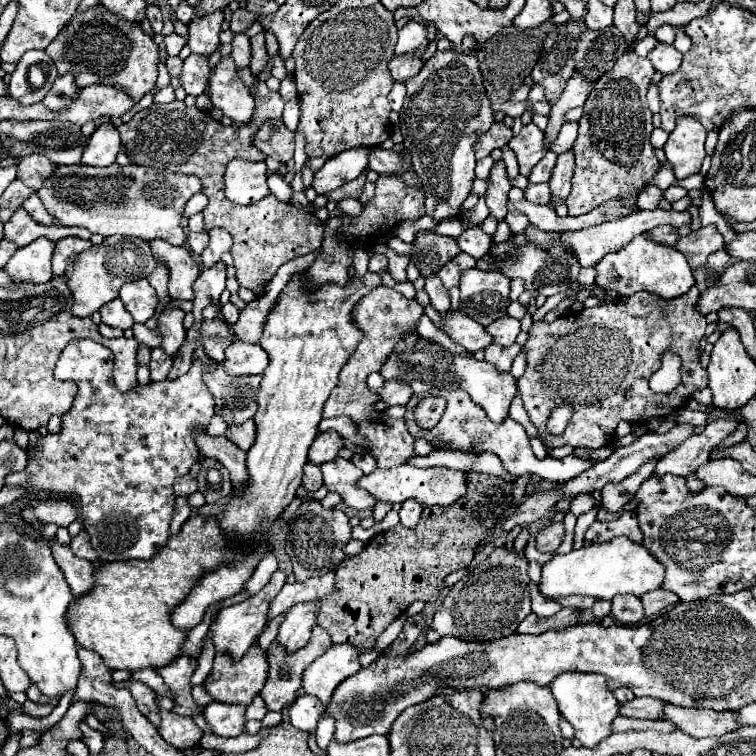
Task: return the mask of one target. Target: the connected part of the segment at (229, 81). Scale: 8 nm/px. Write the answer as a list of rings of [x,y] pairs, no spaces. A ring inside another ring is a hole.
[[[231,56],[219,60],[209,76],[209,96],[215,108],[239,124],[247,124],[253,116],[253,96],[237,76],[237,66]]]

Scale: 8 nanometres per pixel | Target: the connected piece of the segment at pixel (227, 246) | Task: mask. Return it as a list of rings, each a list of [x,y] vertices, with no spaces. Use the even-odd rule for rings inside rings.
[[[215,228],[215,230],[209,230],[209,250],[215,254],[215,256],[221,256],[225,252],[231,250],[233,246],[233,238],[231,234],[225,230],[225,228]]]

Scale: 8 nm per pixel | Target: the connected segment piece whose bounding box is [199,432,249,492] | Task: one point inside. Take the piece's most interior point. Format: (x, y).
(220, 448)

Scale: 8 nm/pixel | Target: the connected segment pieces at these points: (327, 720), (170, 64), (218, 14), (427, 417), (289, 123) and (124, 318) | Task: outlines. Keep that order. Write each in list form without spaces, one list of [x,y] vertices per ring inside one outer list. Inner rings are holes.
[[[327,714],[321,716],[321,720],[317,724],[317,730],[315,730],[315,734],[317,734],[317,746],[321,750],[325,750],[327,744],[333,740],[333,732],[335,732],[335,720],[331,720],[331,716],[327,716]]]
[[[169,56],[167,58],[167,70],[171,74],[171,84],[177,84],[179,74],[181,74],[181,64],[183,64],[183,60],[179,56]]]
[[[215,10],[205,16],[197,16],[189,24],[189,48],[195,54],[211,54],[219,46],[219,32],[223,24],[223,12]]]
[[[427,396],[415,408],[415,420],[421,428],[433,428],[441,420],[443,410],[445,410],[445,400],[441,396],[437,396],[437,398]]]
[[[293,99],[285,103],[282,119],[287,128],[289,128],[293,132],[297,129],[300,115],[301,109],[298,99]]]
[[[115,298],[115,300],[107,302],[105,306],[101,306],[99,312],[101,312],[103,322],[105,322],[107,326],[121,328],[121,330],[133,326],[133,318],[131,318],[131,314],[123,308],[123,302],[121,302],[119,298]]]

